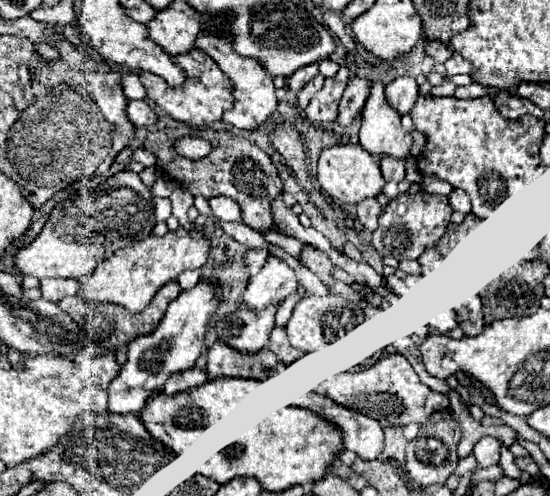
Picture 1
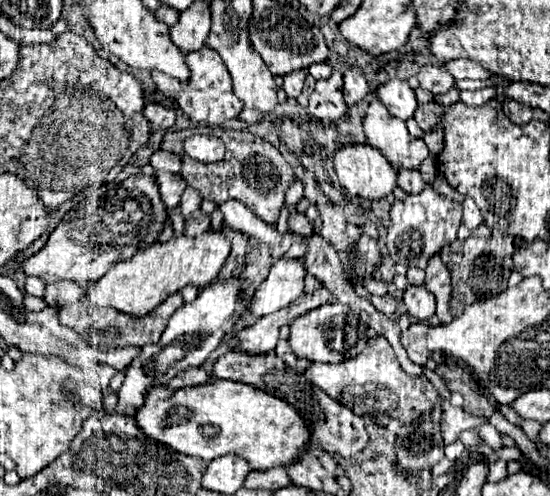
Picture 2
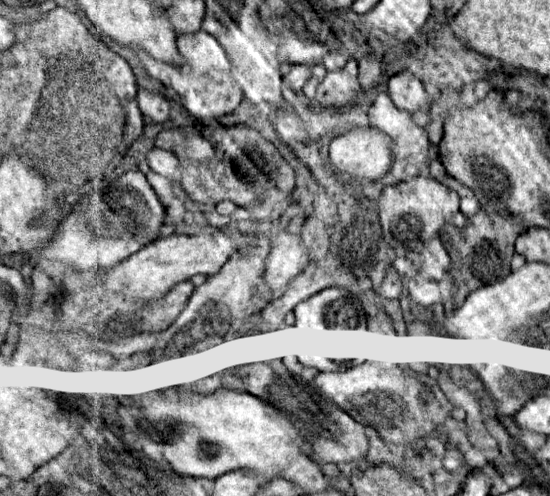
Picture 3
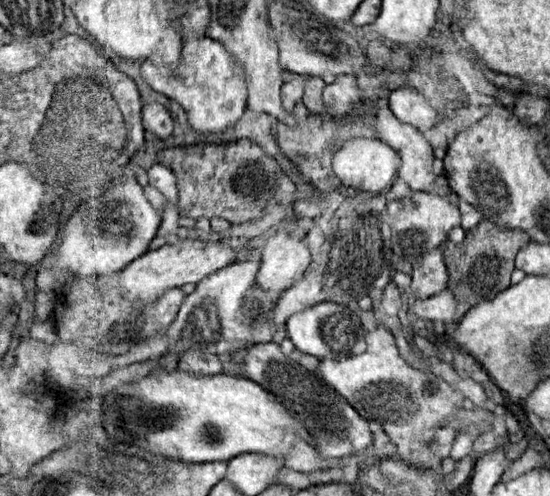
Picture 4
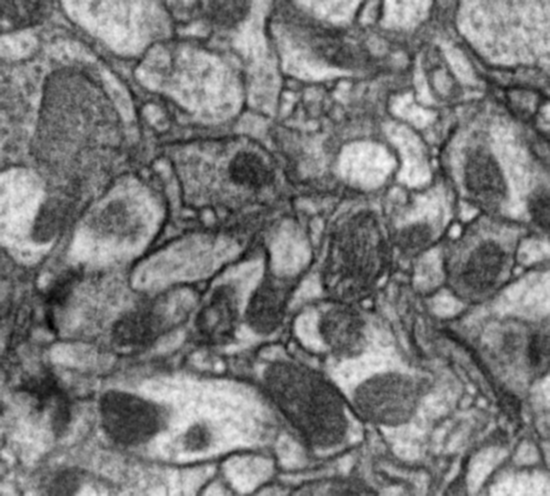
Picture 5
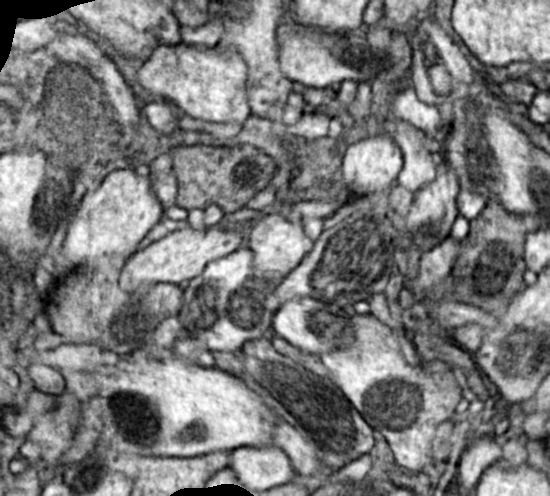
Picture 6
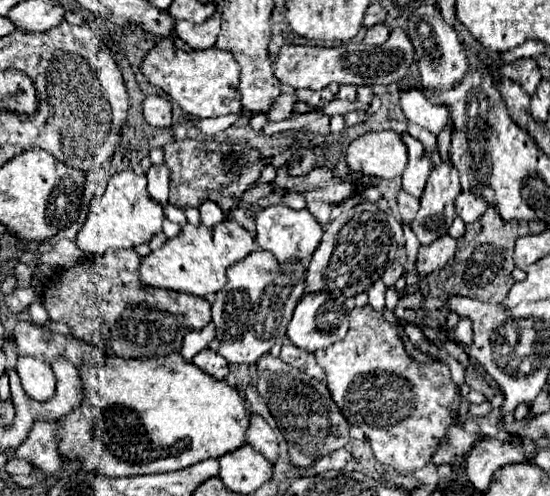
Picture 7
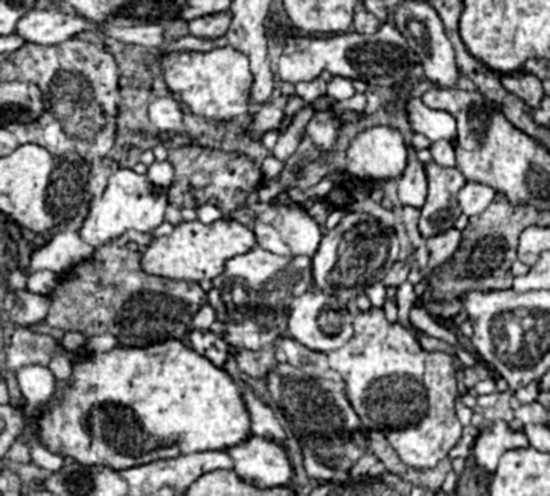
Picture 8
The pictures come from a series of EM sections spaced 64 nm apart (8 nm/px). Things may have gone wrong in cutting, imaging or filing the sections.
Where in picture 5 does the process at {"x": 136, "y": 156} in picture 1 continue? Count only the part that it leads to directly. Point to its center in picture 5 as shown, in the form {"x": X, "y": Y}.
{"x": 162, "y": 167}

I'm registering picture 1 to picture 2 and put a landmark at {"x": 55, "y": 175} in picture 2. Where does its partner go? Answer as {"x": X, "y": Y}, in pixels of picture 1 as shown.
{"x": 44, "y": 166}

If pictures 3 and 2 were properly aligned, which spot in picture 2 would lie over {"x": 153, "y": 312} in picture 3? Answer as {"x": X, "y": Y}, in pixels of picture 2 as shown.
{"x": 144, "y": 323}

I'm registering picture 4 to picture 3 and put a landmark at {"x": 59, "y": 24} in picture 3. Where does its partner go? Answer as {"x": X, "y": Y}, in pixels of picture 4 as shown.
{"x": 70, "y": 51}

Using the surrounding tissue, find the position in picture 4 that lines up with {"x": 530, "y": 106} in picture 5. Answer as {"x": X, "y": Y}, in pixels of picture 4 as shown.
{"x": 537, "y": 112}

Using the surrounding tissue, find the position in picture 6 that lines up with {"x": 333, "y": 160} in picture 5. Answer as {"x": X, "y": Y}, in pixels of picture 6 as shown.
{"x": 338, "y": 165}

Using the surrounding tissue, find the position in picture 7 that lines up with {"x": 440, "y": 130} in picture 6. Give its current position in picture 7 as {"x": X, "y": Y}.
{"x": 443, "y": 129}

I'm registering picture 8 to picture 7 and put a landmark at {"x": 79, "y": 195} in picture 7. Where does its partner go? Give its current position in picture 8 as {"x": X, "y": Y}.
{"x": 78, "y": 187}

